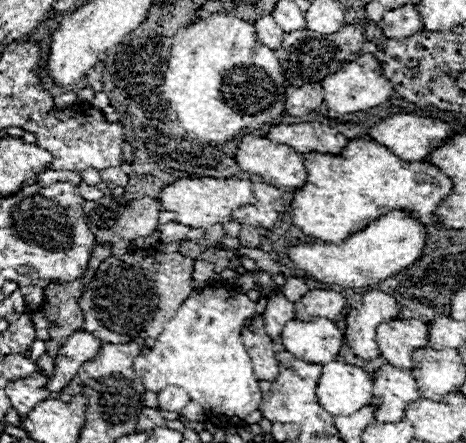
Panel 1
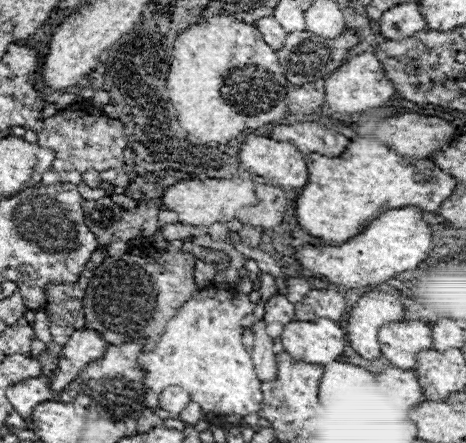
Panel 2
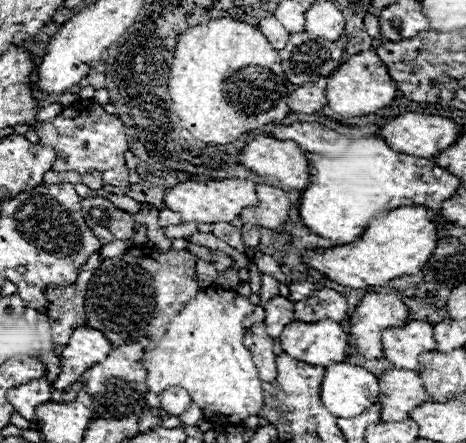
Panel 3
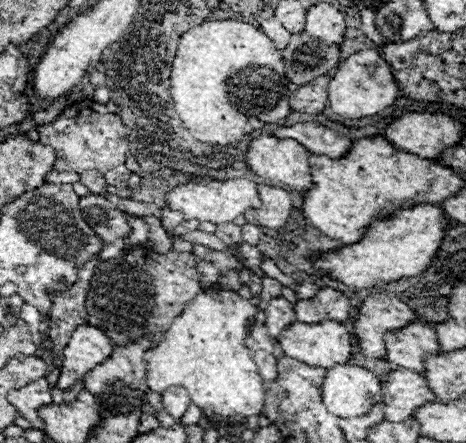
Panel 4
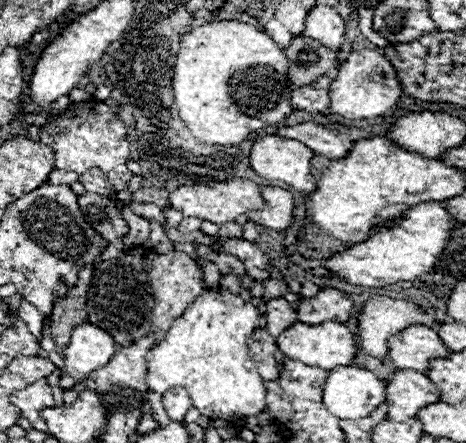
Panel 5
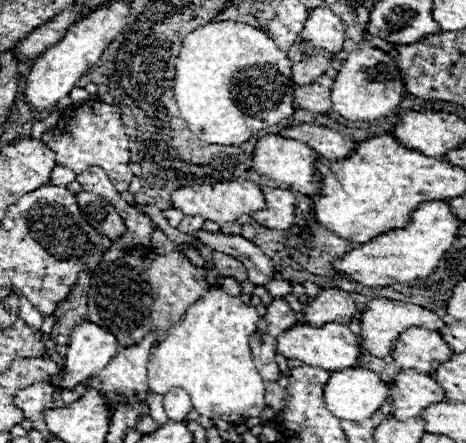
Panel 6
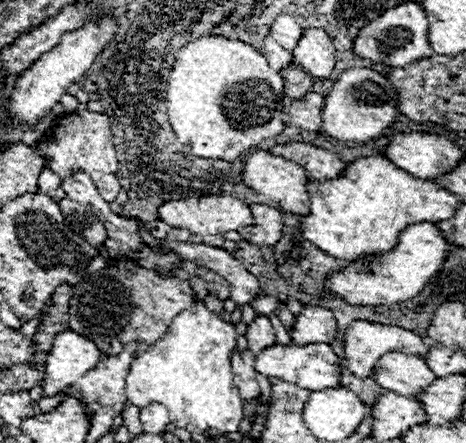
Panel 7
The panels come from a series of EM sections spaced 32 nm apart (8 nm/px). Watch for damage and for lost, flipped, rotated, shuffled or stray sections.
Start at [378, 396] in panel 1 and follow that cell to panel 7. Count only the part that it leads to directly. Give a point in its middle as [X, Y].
[392, 416]

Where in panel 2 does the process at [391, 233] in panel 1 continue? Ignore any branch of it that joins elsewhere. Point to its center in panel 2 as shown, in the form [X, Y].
[397, 242]

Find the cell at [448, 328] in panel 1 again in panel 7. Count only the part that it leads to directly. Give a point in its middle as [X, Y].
[443, 362]

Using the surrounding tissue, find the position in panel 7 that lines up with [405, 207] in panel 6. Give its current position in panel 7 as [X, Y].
[390, 228]

